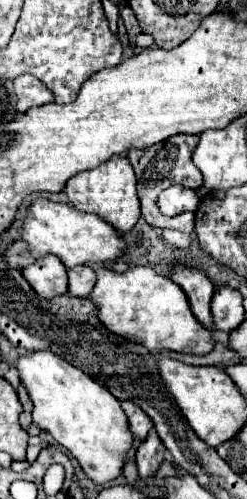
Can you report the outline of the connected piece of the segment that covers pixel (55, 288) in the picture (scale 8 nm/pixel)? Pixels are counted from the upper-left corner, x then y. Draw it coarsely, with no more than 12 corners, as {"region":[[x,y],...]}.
{"region":[[55,255],[21,269],[43,299],[67,293],[67,269]]}

